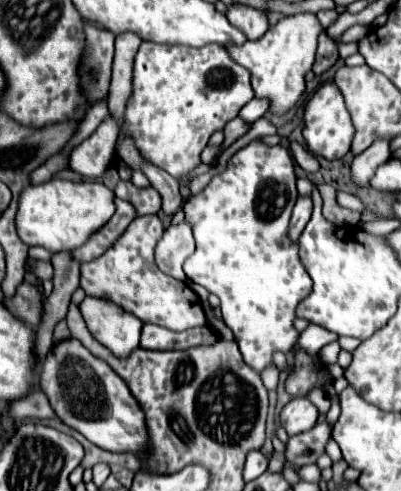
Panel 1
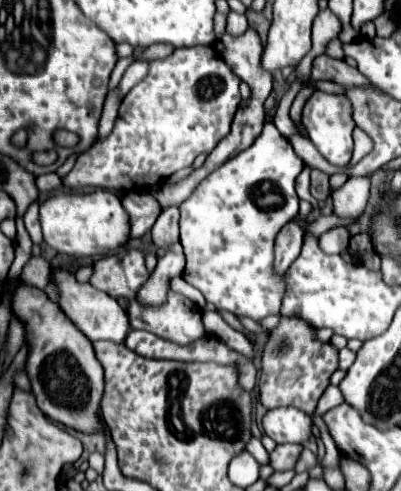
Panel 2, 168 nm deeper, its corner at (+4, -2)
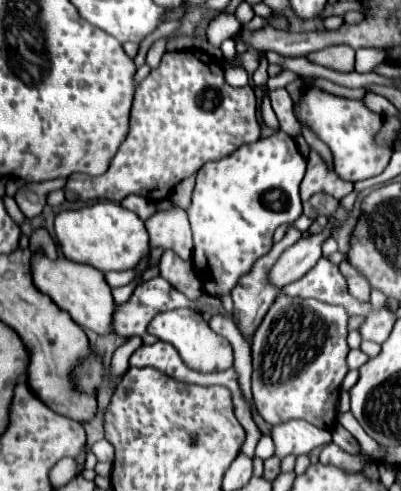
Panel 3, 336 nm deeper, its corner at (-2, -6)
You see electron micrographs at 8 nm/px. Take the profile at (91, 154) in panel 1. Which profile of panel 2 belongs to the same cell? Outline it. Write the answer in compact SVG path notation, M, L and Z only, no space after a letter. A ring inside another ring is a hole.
M136 59L124 73L122 81L120 81L120 91L122 95L126 95L138 81L142 81L148 75L148 61L146 59Z

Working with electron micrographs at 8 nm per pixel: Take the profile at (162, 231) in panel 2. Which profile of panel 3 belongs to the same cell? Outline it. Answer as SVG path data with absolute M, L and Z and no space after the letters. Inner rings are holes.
M166 249L160 259L160 275L170 279L176 289L180 289L188 299L196 299L202 295L202 283L192 269L190 261L180 259L172 249Z

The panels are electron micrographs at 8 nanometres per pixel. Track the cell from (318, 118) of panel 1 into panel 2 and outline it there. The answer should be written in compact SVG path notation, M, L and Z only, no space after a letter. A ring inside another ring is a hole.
M316 91L304 105L302 109L302 123L306 125L308 137L312 139L312 143L318 147L318 151L332 163L332 165L340 165L346 167L352 159L352 131L356 127L354 119L352 119L352 105L348 101L348 97L344 95L330 95L324 91Z

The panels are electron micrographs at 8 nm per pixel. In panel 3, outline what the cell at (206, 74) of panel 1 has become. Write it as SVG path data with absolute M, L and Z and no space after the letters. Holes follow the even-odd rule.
M168 51L158 69L152 69L150 75L138 85L132 109L130 109L130 129L116 151L110 167L102 175L84 175L76 173L68 177L64 187L68 201L90 201L90 199L110 199L122 201L124 197L136 193L150 201L162 201L170 191L186 177L196 173L204 163L228 157L238 147L254 143L260 139L260 123L256 117L256 95L252 87L232 87L224 77L224 69L210 61L204 63L204 55L194 51Z

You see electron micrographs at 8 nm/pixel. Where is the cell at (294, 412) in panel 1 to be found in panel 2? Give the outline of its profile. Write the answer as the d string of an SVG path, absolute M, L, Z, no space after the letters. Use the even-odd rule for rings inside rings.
M278 407L262 419L264 433L282 443L306 443L312 437L312 417L296 407Z

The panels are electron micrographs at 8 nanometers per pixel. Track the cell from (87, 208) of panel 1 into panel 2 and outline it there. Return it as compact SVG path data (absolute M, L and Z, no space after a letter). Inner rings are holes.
M106 189L94 193L56 193L40 205L40 225L44 241L58 253L70 257L102 259L116 253L130 239L130 217L120 203L120 197Z

